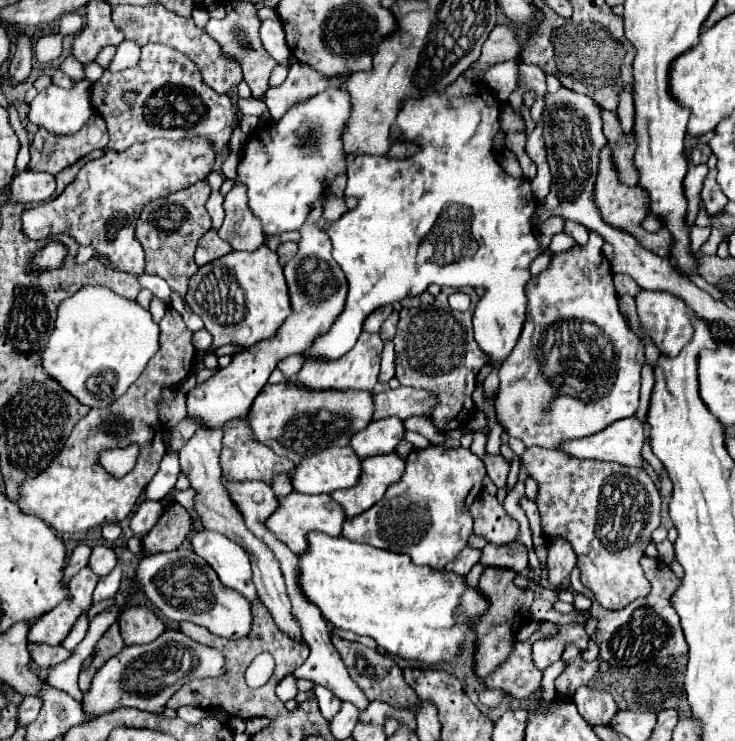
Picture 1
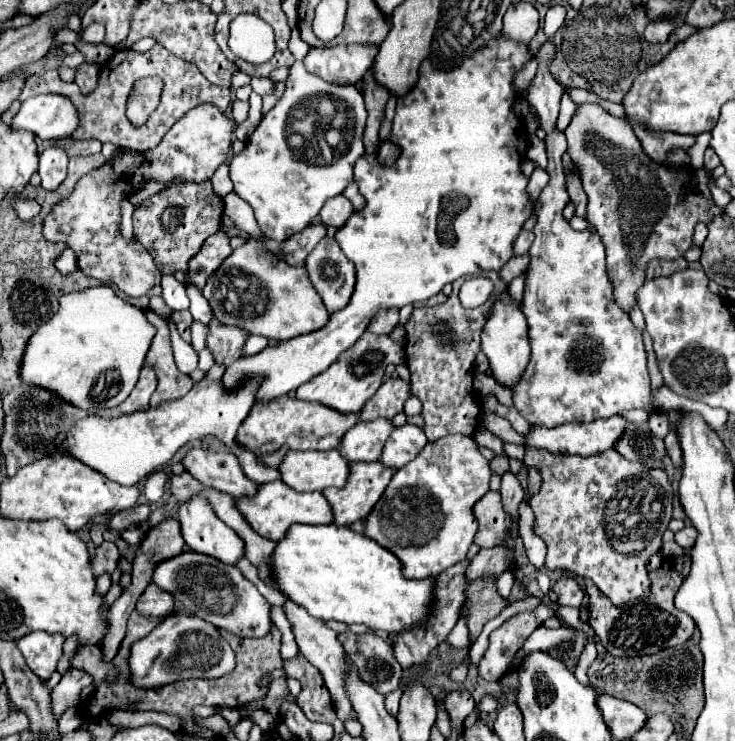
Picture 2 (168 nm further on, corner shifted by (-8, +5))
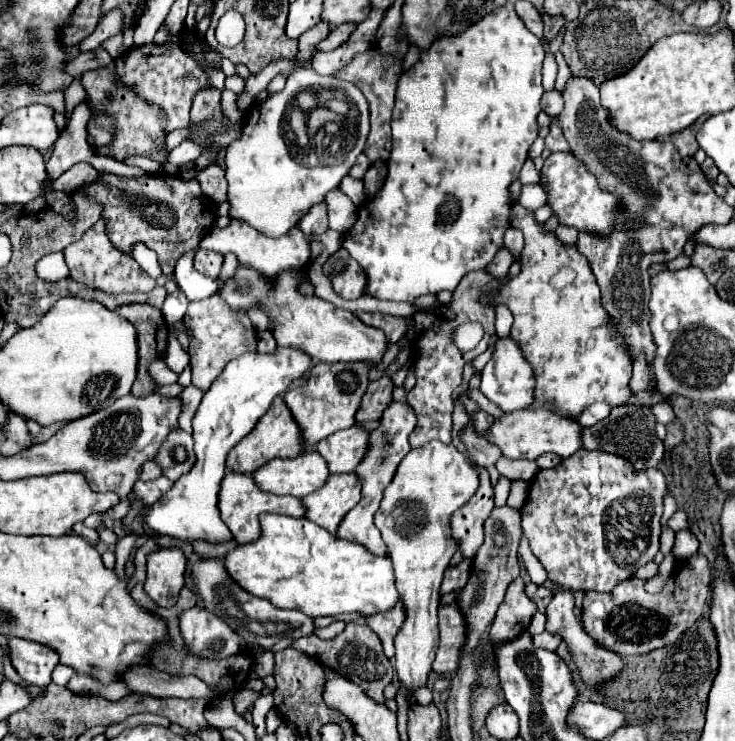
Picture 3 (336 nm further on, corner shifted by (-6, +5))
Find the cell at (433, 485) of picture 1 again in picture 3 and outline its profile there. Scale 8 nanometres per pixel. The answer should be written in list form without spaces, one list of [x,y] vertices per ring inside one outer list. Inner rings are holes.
[[[427,442],[425,446],[419,446],[411,450],[399,464],[397,474],[393,482],[385,490],[385,498],[375,514],[375,526],[381,530],[383,540],[389,548],[387,554],[391,554],[395,578],[397,578],[397,592],[399,600],[403,602],[405,608],[405,622],[401,630],[395,636],[395,668],[399,682],[409,688],[407,698],[413,698],[415,690],[419,686],[427,684],[427,674],[431,672],[431,664],[439,646],[439,630],[437,630],[437,608],[439,608],[439,586],[445,568],[449,566],[449,560],[457,552],[457,540],[451,536],[449,528],[449,518],[451,514],[461,508],[477,490],[479,486],[479,476],[477,472],[469,466],[465,456],[453,446],[453,444],[443,444],[443,442]]]

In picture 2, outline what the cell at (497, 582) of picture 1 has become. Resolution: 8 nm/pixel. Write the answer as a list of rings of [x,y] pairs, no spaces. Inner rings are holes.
[[[497,576],[491,578],[477,578],[469,582],[467,586],[467,602],[471,606],[469,610],[469,640],[475,642],[481,634],[487,620],[495,618],[503,608],[507,608],[511,602],[503,598],[495,588]]]

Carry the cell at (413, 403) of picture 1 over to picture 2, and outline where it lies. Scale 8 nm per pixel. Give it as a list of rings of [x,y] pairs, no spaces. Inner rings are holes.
[[[391,378],[383,382],[383,386],[375,392],[373,398],[365,402],[365,406],[361,408],[361,420],[393,418],[403,412],[403,406],[409,396],[411,386],[401,378]]]

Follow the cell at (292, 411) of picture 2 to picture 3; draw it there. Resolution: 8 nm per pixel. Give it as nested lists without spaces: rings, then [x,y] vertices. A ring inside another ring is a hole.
[[[277,396],[271,408],[261,416],[257,426],[229,452],[227,468],[239,474],[253,474],[257,468],[265,466],[273,458],[295,458],[303,452],[303,442],[299,434],[299,426],[295,424],[289,408],[285,406],[283,398]]]

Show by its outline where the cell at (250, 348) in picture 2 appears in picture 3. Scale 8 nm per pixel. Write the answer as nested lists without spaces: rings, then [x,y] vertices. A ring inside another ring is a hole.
[[[265,330],[265,332],[259,334],[259,346],[257,346],[257,350],[265,352],[265,354],[273,354],[273,350],[277,350],[277,342],[271,336],[269,330]]]

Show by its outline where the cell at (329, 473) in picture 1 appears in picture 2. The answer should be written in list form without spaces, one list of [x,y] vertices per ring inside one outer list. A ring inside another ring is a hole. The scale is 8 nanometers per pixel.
[[[289,450],[279,472],[285,484],[301,492],[325,490],[329,486],[343,488],[349,478],[349,460],[339,450]]]

